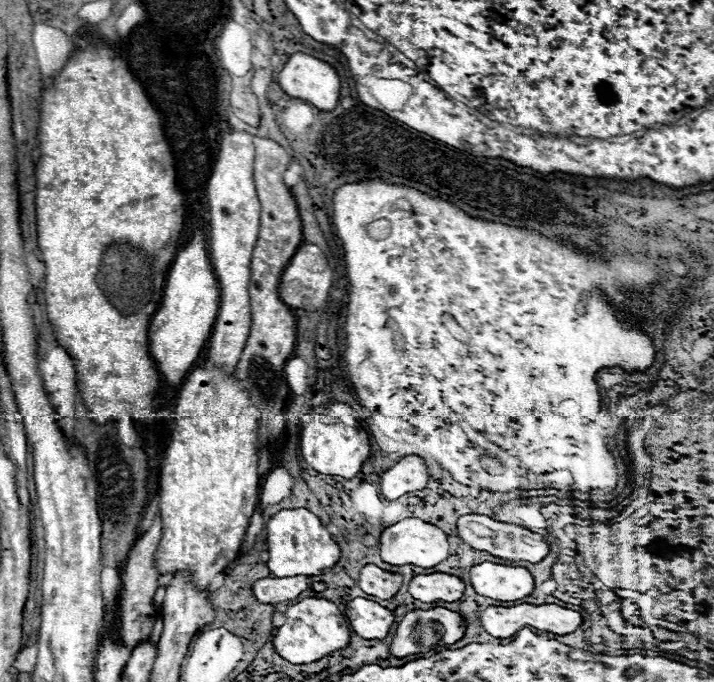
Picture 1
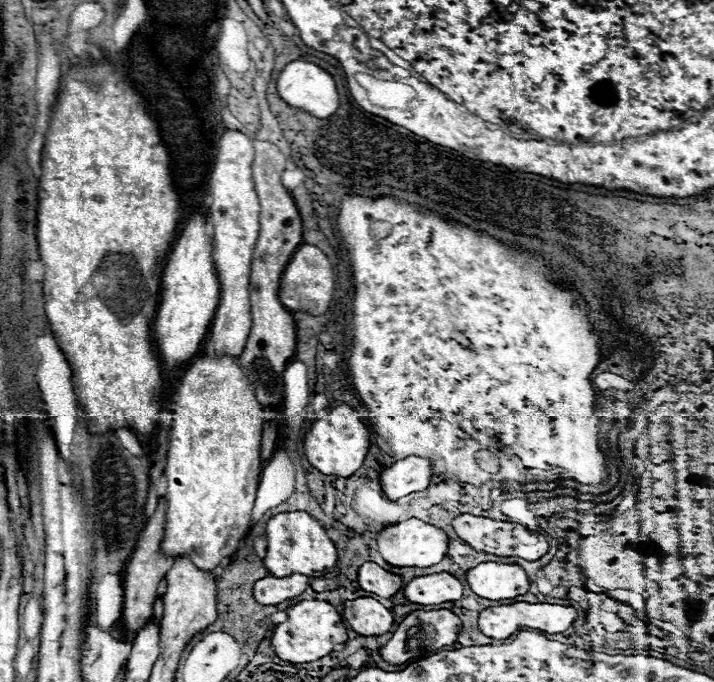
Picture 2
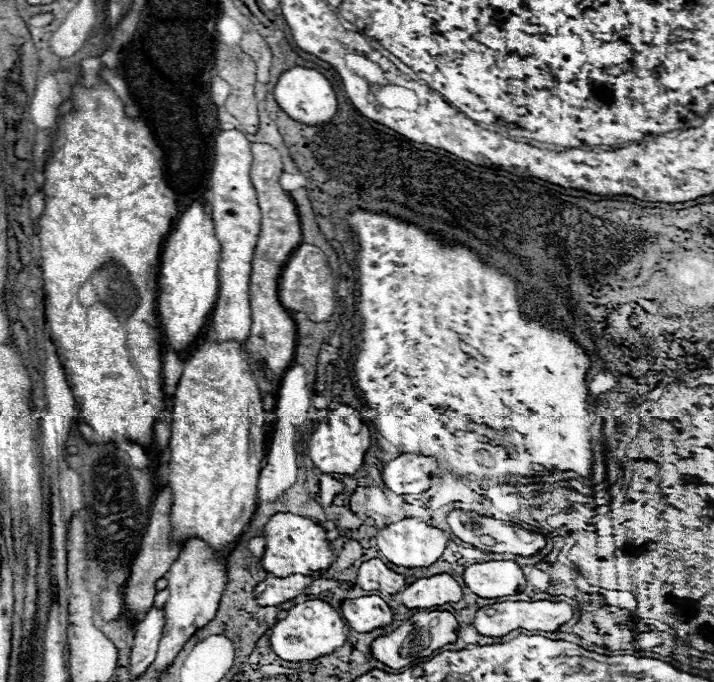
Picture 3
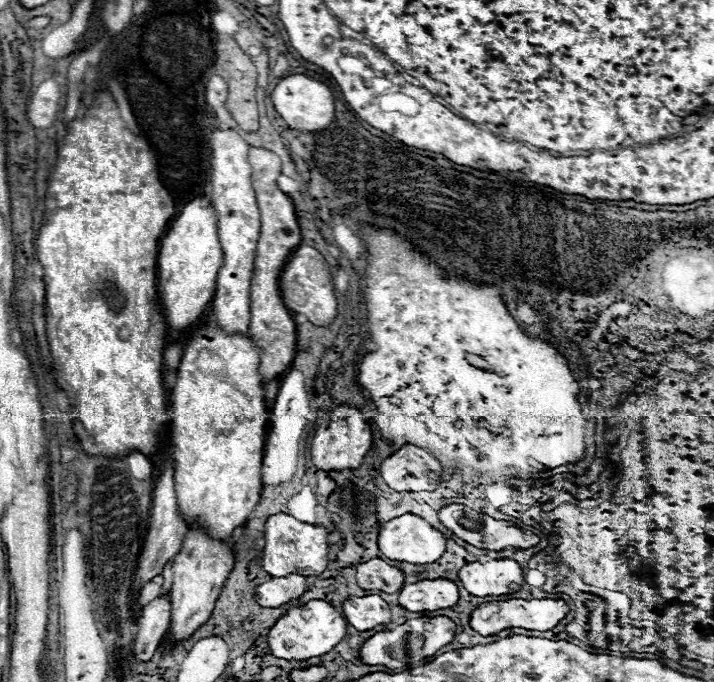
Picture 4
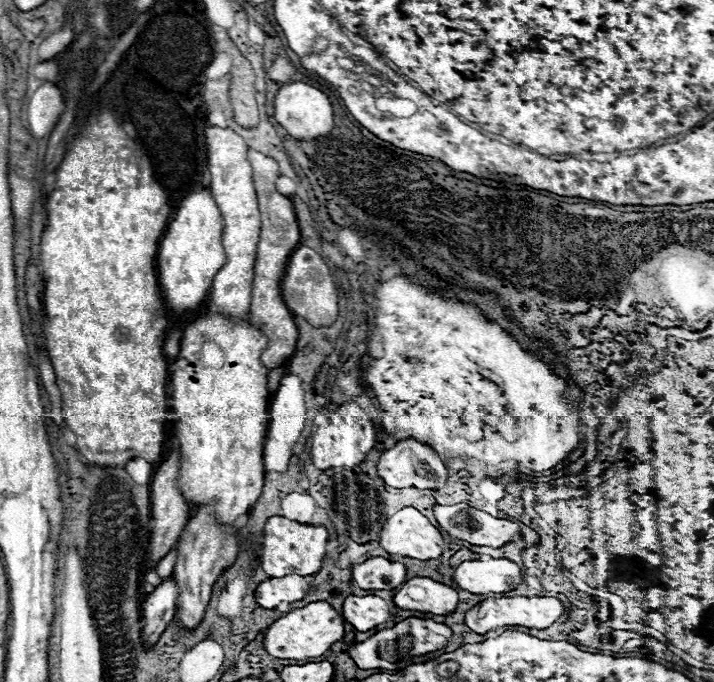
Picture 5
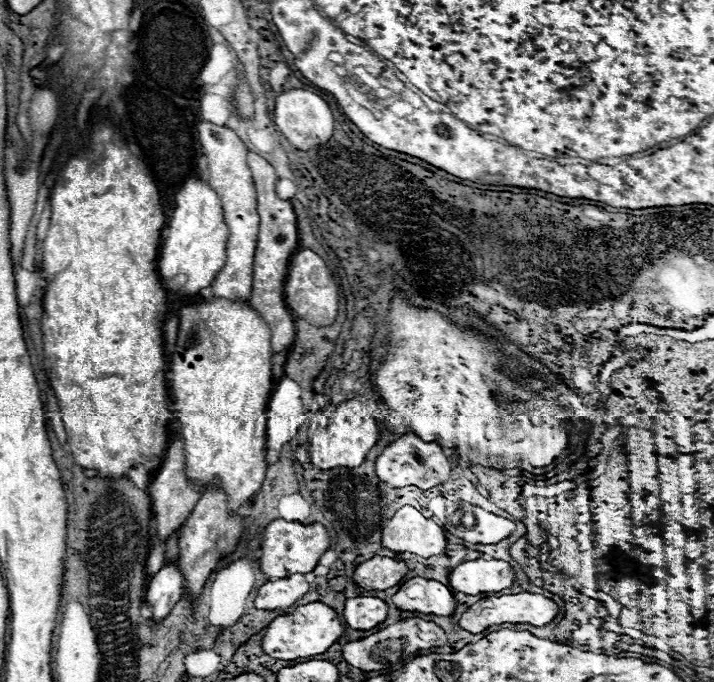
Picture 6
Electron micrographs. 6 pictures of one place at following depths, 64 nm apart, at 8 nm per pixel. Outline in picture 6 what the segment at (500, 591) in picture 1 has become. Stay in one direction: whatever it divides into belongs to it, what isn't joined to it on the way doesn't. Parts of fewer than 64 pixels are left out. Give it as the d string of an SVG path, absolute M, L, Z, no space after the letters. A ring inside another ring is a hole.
M466 560L450 572L450 584L454 590L464 594L500 592L512 588L514 570L504 560Z

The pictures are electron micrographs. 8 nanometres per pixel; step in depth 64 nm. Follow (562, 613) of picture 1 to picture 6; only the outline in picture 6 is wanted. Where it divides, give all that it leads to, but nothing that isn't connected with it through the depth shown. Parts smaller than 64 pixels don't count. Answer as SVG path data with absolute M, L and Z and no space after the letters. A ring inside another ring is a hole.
M510 594L510 596L490 596L472 604L460 618L460 626L472 634L480 634L494 624L530 624L530 626L546 626L558 614L558 604L552 598L542 594Z

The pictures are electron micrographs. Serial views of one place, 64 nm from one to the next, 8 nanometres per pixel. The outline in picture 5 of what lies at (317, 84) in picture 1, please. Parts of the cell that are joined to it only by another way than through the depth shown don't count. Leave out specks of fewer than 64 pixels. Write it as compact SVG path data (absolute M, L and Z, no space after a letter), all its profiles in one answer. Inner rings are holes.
M290 82L280 86L274 96L274 118L296 140L326 136L334 126L334 112L328 94L308 82Z

